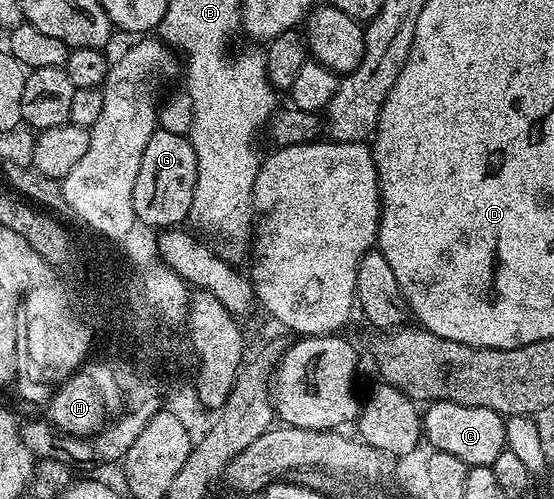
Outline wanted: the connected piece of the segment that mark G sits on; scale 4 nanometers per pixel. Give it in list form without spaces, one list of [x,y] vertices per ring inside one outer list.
[[[155,129],[154,135],[144,144],[144,156],[140,156],[140,172],[136,172],[136,188],[132,192],[134,217],[139,223],[157,228],[178,228],[190,217],[192,196],[196,192],[196,152],[185,134]]]

